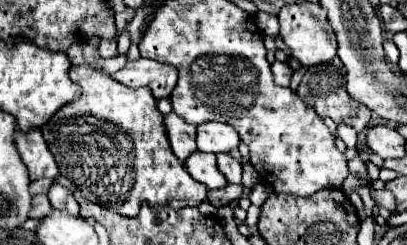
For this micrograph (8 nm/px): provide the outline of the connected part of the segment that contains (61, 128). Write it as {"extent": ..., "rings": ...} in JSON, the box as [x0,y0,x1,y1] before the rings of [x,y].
{"extent":[43,65,207,217],"rings":[[[75,65],[71,67],[71,81],[75,81],[77,85],[81,85],[81,97],[71,101],[69,105],[61,107],[43,127],[43,137],[49,145],[49,151],[53,153],[57,167],[61,171],[63,177],[71,179],[79,191],[83,193],[83,197],[87,201],[99,203],[105,209],[111,209],[119,215],[125,217],[135,217],[139,213],[141,203],[149,203],[151,207],[155,205],[171,205],[173,209],[181,209],[181,207],[197,207],[201,201],[205,201],[207,197],[207,187],[197,183],[179,163],[179,159],[173,155],[169,141],[165,137],[165,131],[159,129],[159,133],[155,133],[151,127],[147,127],[147,131],[125,131],[127,125],[131,125],[131,119],[135,117],[157,117],[159,109],[157,109],[157,101],[153,99],[153,95],[149,93],[147,87],[139,87],[139,89],[131,89],[119,81],[115,81],[111,75],[107,75],[105,71],[93,69],[89,65]]]}

